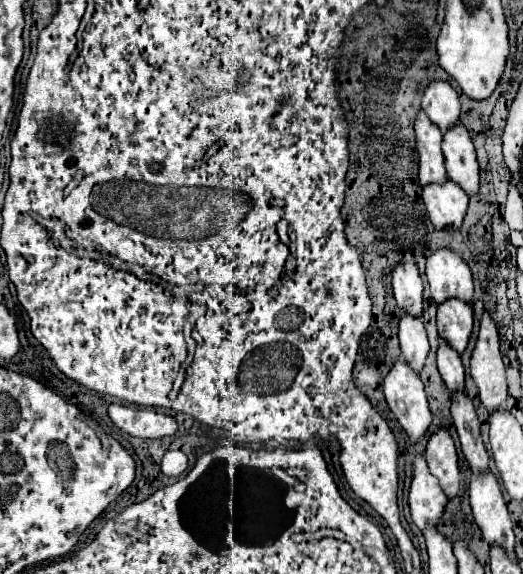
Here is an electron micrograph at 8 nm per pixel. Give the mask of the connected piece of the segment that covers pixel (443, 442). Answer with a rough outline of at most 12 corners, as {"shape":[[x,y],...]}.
{"shape":[[440,428],[430,436],[426,462],[444,494],[460,492],[454,440]]}

